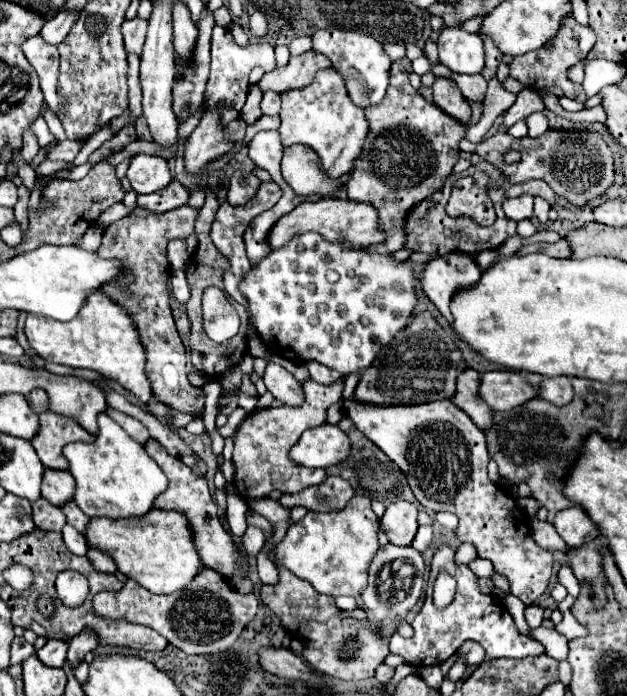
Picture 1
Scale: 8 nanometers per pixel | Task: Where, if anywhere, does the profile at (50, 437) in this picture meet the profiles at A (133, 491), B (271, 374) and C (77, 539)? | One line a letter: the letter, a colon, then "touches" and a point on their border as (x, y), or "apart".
A: touches (71, 443)
B: apart
C: apart

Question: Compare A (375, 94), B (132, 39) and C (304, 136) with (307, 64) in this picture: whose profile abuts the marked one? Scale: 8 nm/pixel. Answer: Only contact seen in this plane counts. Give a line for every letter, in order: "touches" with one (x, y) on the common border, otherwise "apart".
A: touches (324, 55)
B: apart
C: touches (308, 84)

